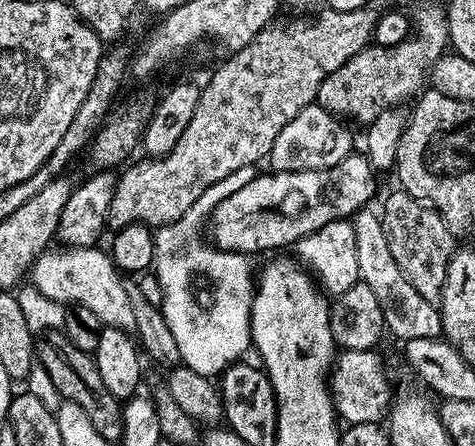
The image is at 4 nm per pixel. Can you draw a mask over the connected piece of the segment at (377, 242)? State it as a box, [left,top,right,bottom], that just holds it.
[351,208,442,342]

